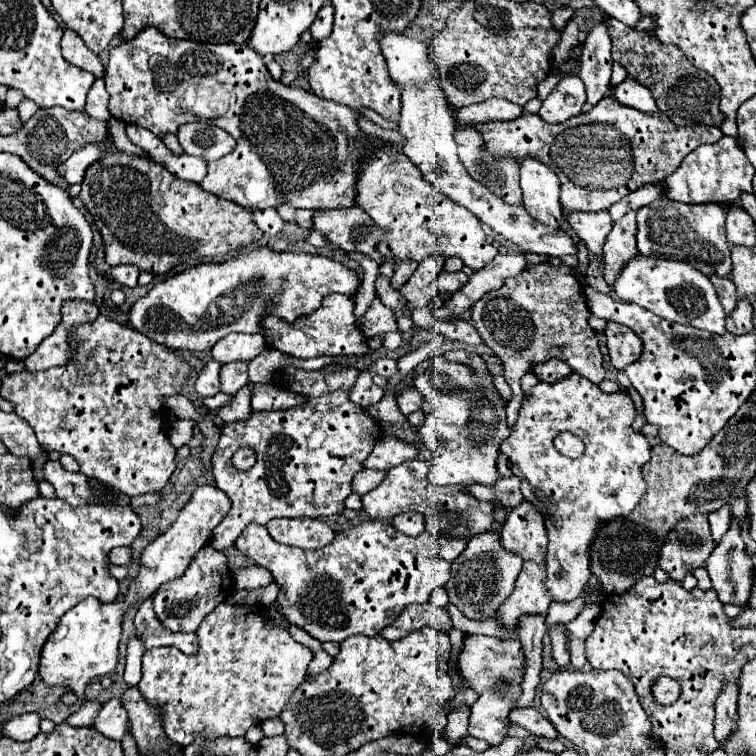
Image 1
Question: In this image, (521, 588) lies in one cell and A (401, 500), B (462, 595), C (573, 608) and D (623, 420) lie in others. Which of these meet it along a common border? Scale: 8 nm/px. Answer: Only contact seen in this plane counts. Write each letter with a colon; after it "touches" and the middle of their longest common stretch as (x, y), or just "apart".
A: touches (504, 519)
B: touches (519, 571)
C: touches (548, 608)
D: touches (546, 546)

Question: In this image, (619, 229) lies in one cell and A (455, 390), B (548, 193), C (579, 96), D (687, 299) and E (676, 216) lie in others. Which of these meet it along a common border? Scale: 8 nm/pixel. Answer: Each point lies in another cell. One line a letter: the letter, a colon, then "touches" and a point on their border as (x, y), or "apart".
A: apart
B: apart
C: apart
D: touches (622, 266)
E: touches (636, 232)

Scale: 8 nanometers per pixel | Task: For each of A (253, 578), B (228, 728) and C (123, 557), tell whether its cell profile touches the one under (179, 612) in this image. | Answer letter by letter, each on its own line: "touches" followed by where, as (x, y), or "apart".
A: touches (231, 579)
B: touches (207, 614)
C: apart

